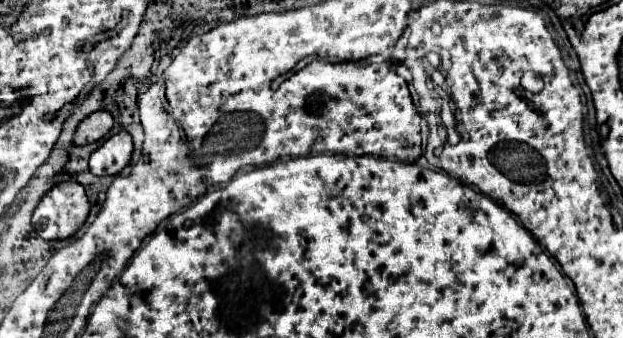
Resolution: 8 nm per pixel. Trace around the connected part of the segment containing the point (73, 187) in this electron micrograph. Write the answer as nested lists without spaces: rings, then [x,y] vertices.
[[[63,182],[51,188],[33,212],[33,228],[43,240],[73,236],[89,214],[89,200],[77,182]]]

